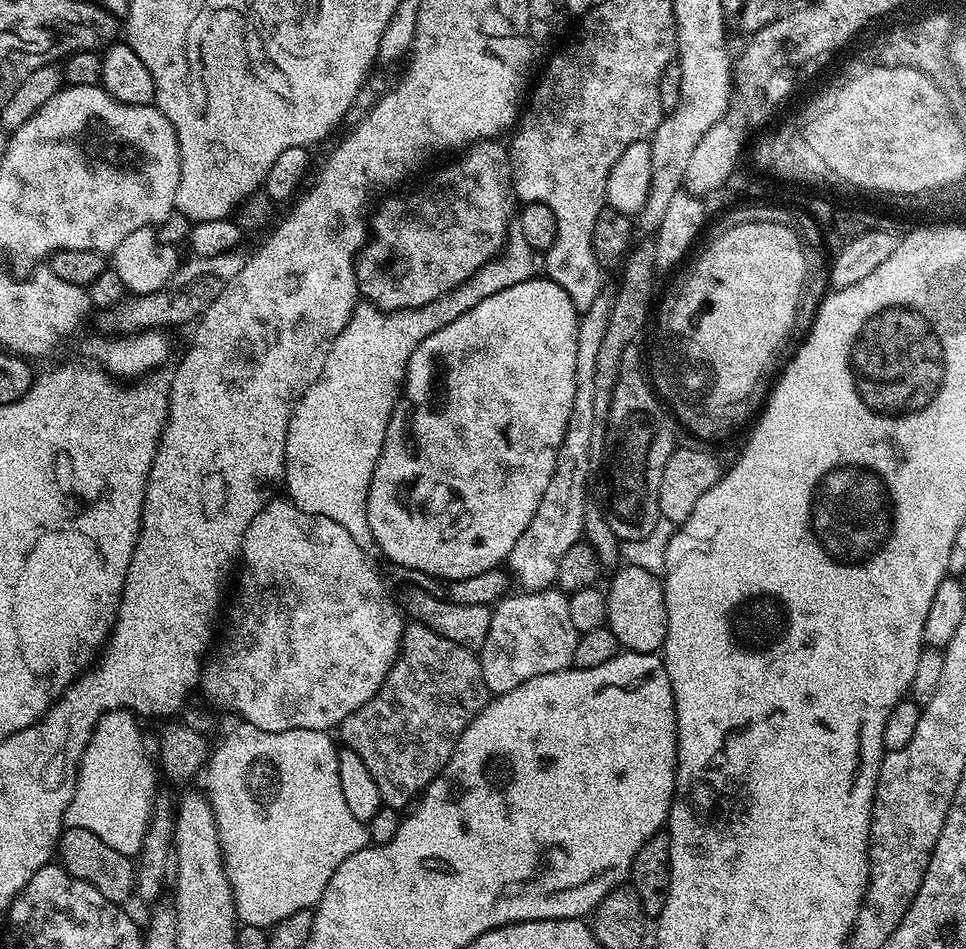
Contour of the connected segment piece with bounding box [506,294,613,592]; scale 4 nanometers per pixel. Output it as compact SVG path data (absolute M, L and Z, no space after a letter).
M601 294L594 298L589 308L583 309L580 316L578 358L574 361L576 389L570 422L566 422L566 434L554 462L554 474L550 474L550 486L546 486L546 494L542 494L542 502L538 502L538 510L534 510L534 518L530 518L530 526L522 530L522 538L514 542L514 550L510 550L506 561L511 579L515 583L517 580L519 587L526 592L542 592L553 587L562 554L566 554L570 546L579 544L582 540L586 507L584 499L590 496L588 471L593 471L594 468L590 462L590 438L594 438L594 422L597 419L594 414L594 365L602 338L606 335L606 322L610 322L612 299L611 295Z

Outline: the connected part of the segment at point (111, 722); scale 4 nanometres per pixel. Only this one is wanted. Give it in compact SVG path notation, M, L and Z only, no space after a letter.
M123 708L107 712L102 714L102 718L98 718L90 734L90 742L80 759L74 798L70 798L70 806L64 815L64 823L67 827L90 830L90 834L98 834L98 838L102 838L106 846L114 846L118 854L131 857L135 857L140 851L146 826L152 821L152 804L156 800L158 791L156 785L158 768L153 757L151 760L147 750L144 749L144 736L136 723L138 723L137 717Z

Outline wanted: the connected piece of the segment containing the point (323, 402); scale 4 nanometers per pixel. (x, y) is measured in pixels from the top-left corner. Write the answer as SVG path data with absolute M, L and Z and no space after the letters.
M513 222L508 226L504 249L490 262L483 264L473 276L466 278L466 282L442 294L442 298L436 298L426 306L397 312L383 312L381 308L375 308L367 302L357 303L352 317L338 338L332 341L322 374L296 403L290 418L284 451L283 487L288 488L287 499L306 514L318 514L322 518L330 518L330 522L338 522L338 526L342 526L342 530L346 530L346 534L350 534L350 538L354 538L360 548L371 549L374 541L368 517L368 491L374 478L374 466L378 466L378 458L382 454L388 423L402 396L410 354L414 354L414 350L427 336L442 330L442 326L450 326L450 322L454 322L454 318L462 318L466 310L474 310L482 298L490 298L490 294L498 294L498 290L506 290L506 286L518 286L518 282L533 279L537 272L534 268L534 250L530 242L526 242L520 223Z

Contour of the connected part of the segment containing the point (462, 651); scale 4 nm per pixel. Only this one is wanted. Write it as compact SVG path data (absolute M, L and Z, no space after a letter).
M408 622L400 640L400 655L390 674L386 674L378 694L374 694L366 706L354 710L354 714L338 725L339 739L344 739L343 743L362 758L362 766L366 766L370 778L374 778L374 786L378 786L381 801L387 807L389 804L392 808L407 809L446 766L458 738L489 699L477 653L458 646L458 642L450 642L450 638L442 638L442 634L436 634L430 626Z

